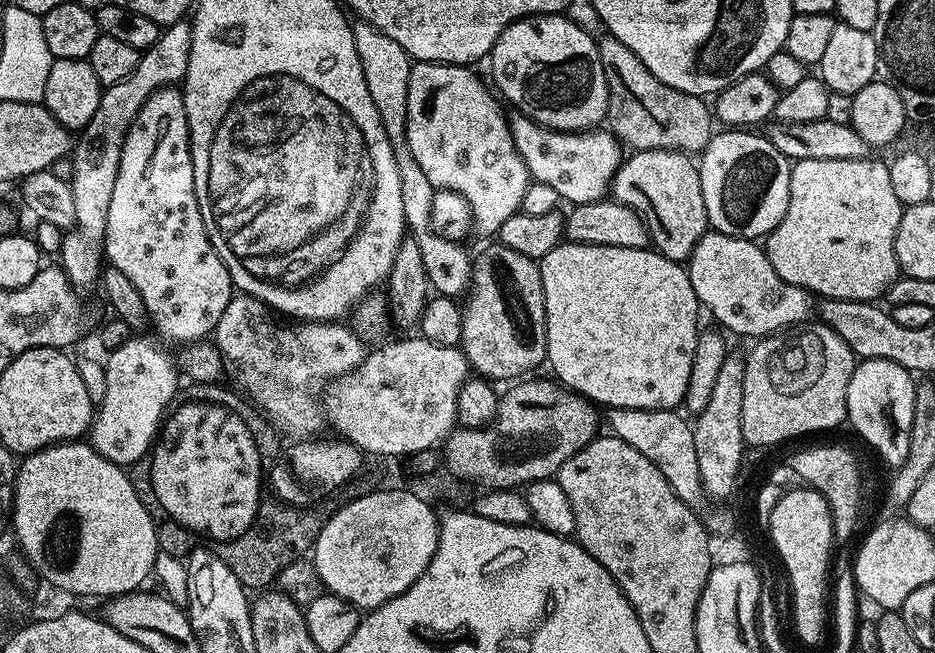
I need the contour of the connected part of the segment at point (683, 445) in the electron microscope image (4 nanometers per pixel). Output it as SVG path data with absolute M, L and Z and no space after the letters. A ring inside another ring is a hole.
M608 408L607 431L631 448L636 448L638 454L650 458L650 462L662 470L662 478L670 482L674 494L692 506L699 496L705 495L705 490L698 470L698 453L694 450L693 425L689 421L687 424L678 413L663 408Z

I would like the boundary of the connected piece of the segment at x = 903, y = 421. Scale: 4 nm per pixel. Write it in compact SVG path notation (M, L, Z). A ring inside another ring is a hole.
M860 360L846 390L847 423L889 464L892 470L906 461L913 425L917 381L898 362Z

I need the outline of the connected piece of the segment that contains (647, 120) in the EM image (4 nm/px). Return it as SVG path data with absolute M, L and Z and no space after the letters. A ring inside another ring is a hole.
M607 34L599 37L602 70L608 83L607 127L625 149L670 150L685 154L699 154L712 141L714 116L701 97L686 94L666 86L618 38Z

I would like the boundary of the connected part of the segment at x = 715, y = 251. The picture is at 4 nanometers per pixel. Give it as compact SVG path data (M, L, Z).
M709 230L704 233L703 238L698 242L698 246L692 251L692 255L688 257L686 261L686 267L688 270L688 277L690 278L690 286L694 286L694 294L700 299L701 305L721 324L721 329L729 328L736 336L752 336L751 338L763 338L765 336L773 335L781 330L791 329L793 326L800 326L809 319L808 316L811 312L814 312L814 306L812 310L813 297L804 288L799 288L793 284L788 284L780 277L774 270L774 266L770 266L770 258L768 253L764 251L763 247L759 243L751 240L743 240L742 238L734 238L733 236L727 236L721 232L715 230Z

